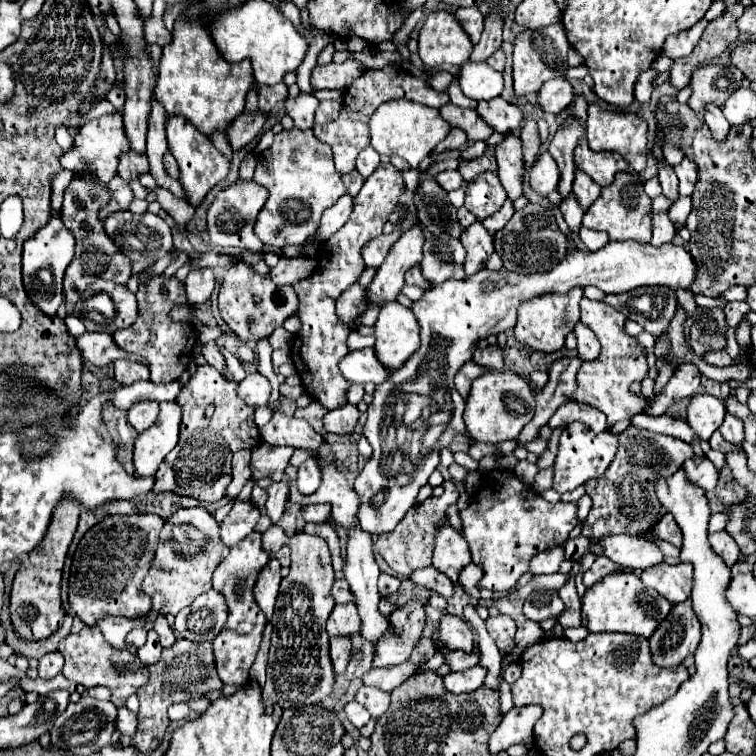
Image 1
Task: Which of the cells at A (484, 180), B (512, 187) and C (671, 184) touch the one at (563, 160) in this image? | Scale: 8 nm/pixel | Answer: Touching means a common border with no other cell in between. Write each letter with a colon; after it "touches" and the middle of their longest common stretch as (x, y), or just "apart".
A: apart
B: apart
C: apart

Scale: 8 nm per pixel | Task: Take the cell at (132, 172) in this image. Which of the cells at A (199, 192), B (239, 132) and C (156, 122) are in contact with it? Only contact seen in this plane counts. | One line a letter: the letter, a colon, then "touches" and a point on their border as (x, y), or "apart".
A: apart
B: apart
C: touches (148, 161)

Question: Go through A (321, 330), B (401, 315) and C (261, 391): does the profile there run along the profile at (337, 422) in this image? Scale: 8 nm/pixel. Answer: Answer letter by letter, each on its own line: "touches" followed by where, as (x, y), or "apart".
A: touches (337, 407)
B: apart
C: apart

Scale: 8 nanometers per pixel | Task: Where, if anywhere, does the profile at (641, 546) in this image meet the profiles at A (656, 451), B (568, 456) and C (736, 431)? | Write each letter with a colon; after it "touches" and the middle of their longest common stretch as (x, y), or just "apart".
A: touches (618, 533)
B: apart
C: apart

